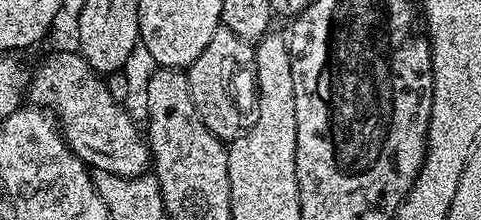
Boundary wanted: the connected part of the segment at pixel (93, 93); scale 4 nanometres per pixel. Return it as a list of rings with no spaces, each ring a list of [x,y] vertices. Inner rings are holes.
[[[76,50],[57,51],[54,55],[47,56],[38,65],[37,72],[32,72],[27,95],[36,106],[55,116],[65,144],[84,161],[86,167],[93,171],[106,171],[124,179],[134,179],[136,175],[146,174],[150,170],[149,145],[142,128],[131,119],[124,106],[111,97],[106,80],[93,71],[91,65]]]

